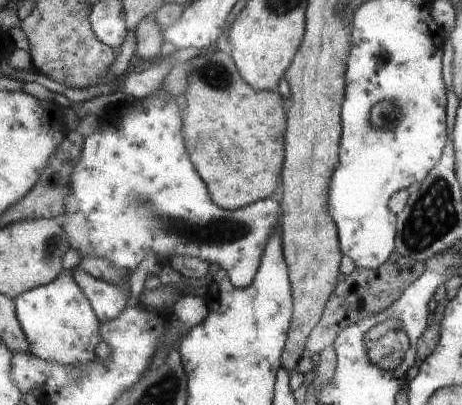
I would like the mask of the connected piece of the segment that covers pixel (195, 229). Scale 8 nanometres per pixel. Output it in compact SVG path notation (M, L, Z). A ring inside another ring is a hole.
M163 89L158 90L155 94L139 99L139 103L129 111L112 110L107 115L100 117L103 119L101 125L99 124L97 129L87 135L83 139L83 151L81 151L81 157L77 161L77 165L73 165L73 173L71 173L71 179L69 179L69 189L71 193L67 195L65 203L67 203L67 211L65 211L66 218L61 223L65 233L67 233L67 239L69 239L69 245L71 249L77 249L84 257L102 258L108 261L112 266L125 272L125 277L129 279L129 275L139 267L145 259L155 257L156 260L163 264L171 262L171 257L179 255L181 257L193 257L200 258L207 261L209 264L217 263L221 269L227 271L230 274L231 282L238 288L247 288L254 284L255 277L258 276L259 267L262 265L263 253L266 252L267 241L271 240L271 235L275 233L275 229L281 225L281 202L279 197L265 199L248 207L239 210L225 210L221 206L217 206L210 195L208 186L205 185L205 181L199 177L197 173L197 167L191 160L190 154L185 147L186 143L183 141L183 121L182 121L183 104L179 97L173 97L167 91Z

